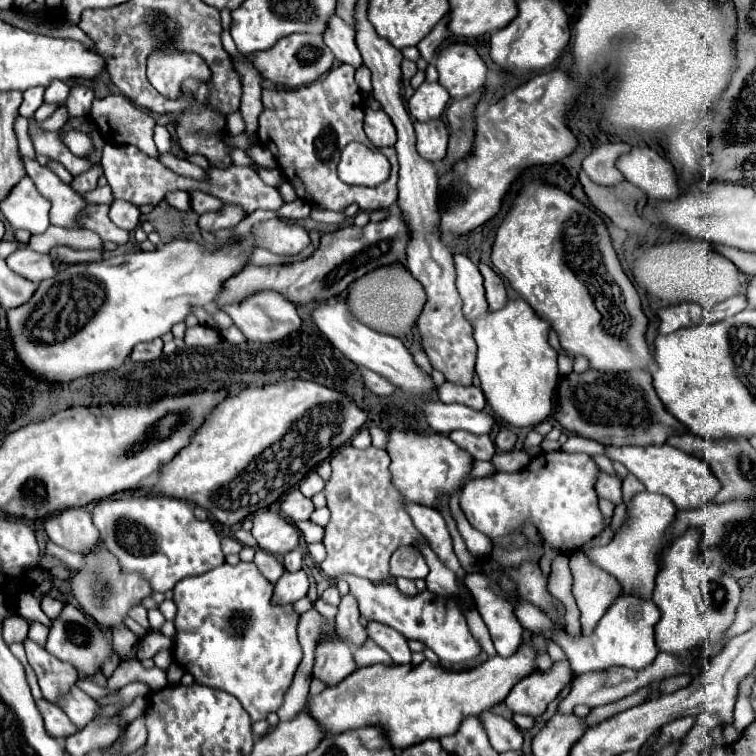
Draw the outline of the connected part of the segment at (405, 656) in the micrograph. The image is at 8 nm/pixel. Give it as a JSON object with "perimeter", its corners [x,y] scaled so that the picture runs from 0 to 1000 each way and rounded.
{"perimeter":[[[488,823],[485,839],[491,847],[496,847],[496,852],[501,852],[509,862],[515,862],[515,868],[520,870],[522,878],[541,878],[544,876],[544,860],[538,854],[538,847],[525,833],[520,833],[509,825]]]}

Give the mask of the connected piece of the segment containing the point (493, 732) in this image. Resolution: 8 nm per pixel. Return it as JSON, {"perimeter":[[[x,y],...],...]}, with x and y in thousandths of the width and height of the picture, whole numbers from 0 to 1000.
{"perimeter":[[[642,939],[634,944],[639,963],[657,995],[671,992],[687,992],[692,987],[692,968],[673,952],[668,952],[660,944],[652,944],[649,939]]]}

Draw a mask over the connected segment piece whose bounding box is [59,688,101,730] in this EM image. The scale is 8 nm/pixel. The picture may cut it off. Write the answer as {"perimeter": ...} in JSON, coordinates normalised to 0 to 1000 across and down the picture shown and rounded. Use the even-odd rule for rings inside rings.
{"perimeter":[[[97,910],[97,915],[91,915],[91,921],[86,921],[86,926],[81,926],[78,934],[102,960],[102,966],[112,963],[112,958],[118,958],[118,952],[123,952],[126,944],[134,939],[134,931],[115,921],[107,910]]]}

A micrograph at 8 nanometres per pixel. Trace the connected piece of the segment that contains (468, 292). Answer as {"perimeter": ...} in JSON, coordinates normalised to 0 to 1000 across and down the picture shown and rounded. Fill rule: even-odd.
{"perimeter":[[[602,336],[604,357],[604,384],[612,394],[612,413],[618,423],[628,423],[644,413],[639,365],[618,336]]]}

